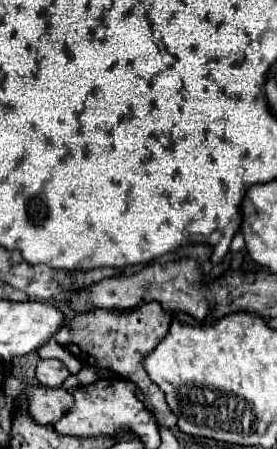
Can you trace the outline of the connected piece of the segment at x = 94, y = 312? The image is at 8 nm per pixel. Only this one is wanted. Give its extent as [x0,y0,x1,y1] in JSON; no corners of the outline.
[56,301,176,429]

